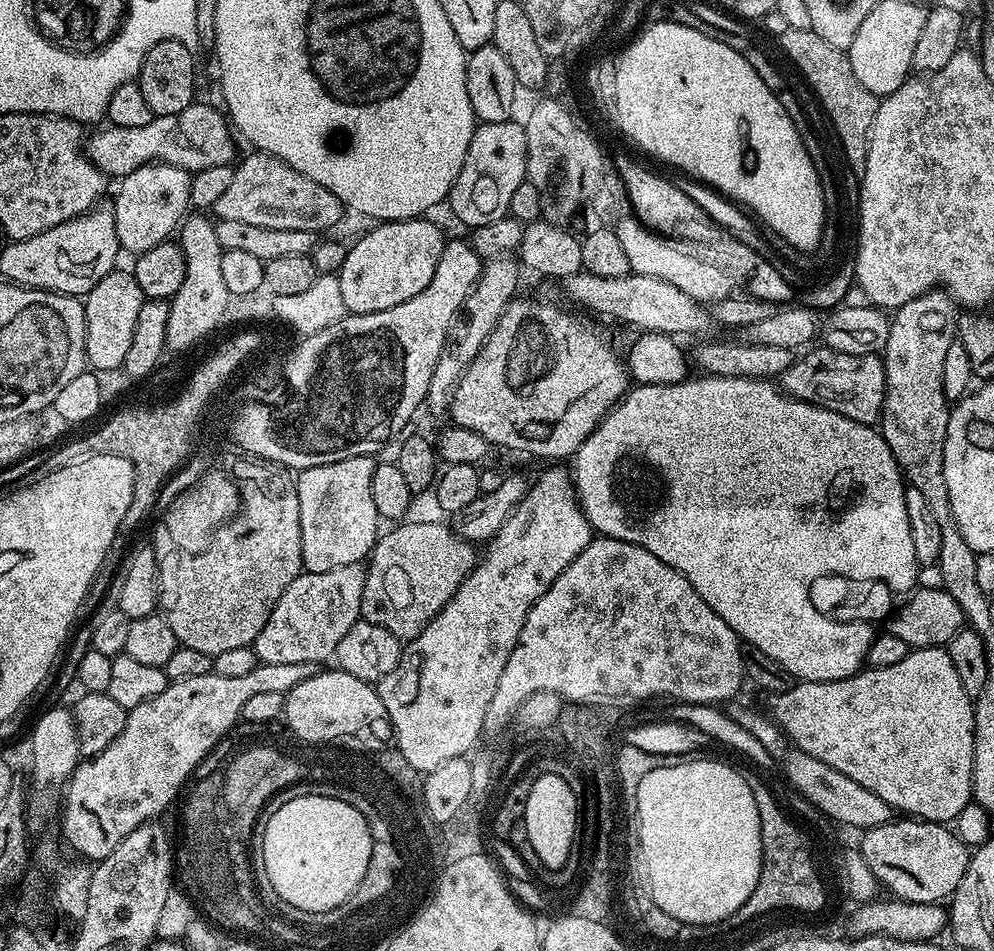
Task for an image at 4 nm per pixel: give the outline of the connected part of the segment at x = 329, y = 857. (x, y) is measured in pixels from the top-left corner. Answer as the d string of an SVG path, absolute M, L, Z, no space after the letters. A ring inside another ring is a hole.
M299 796L266 818L258 856L281 898L300 910L322 912L342 906L355 894L369 865L372 836L354 806L329 796Z

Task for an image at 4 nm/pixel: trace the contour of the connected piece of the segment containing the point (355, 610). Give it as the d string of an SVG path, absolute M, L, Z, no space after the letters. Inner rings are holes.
M363 563L321 572L301 571L300 576L282 590L282 598L278 598L270 618L266 618L266 626L258 630L258 638L250 645L257 661L319 665L327 656L328 659L335 657L338 642L342 642L346 630L361 619L365 571Z

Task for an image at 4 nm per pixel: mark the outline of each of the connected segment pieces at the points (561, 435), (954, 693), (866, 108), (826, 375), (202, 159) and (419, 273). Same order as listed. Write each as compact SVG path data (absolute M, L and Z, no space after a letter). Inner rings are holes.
M520 299L508 303L478 358L470 362L458 382L452 395L450 420L453 425L480 434L490 446L497 444L512 452L529 452L545 456L548 462L560 462L563 456L575 456L612 407L624 399L630 388L630 373L621 353L619 356L586 321L567 316L562 309L540 300Z
M941 646L938 648L917 648L909 651L906 658L902 658L902 662L897 662L894 666L882 666L881 668L865 667L863 670L856 673L850 678L842 678L841 680L831 680L830 682L810 682L809 680L803 682L793 683L790 690L786 690L782 695L776 694L771 697L772 704L776 709L770 712L770 715L777 724L782 726L782 731L789 741L796 743L795 747L799 751L810 754L814 758L818 758L818 762L826 762L826 766L834 766L834 770L842 770L842 774L852 778L859 785L864 786L868 790L872 790L874 794L878 794L879 798L890 805L897 813L907 814L912 818L919 818L921 820L935 820L937 822L952 822L955 821L961 810L970 803L973 799L972 792L972 767L974 766L974 700L973 697L966 694L966 690L962 690L962 681L958 678L958 670L954 670L954 662L950 662L950 654L947 647Z
M788 27L778 37L778 44L781 50L792 59L793 66L804 75L804 80L812 87L817 102L824 107L829 120L827 123L834 136L836 134L840 139L838 148L849 166L851 175L856 178L863 177L866 164L862 162L866 160L860 160L860 158L868 156L868 140L864 137L864 132L872 132L866 128L874 126L880 100L874 94L870 94L870 90L866 90L866 86L858 82L858 78L854 78L854 70L850 66L847 55L841 49L820 50L818 34L811 32L808 36L796 36L796 28Z
M816 347L797 355L793 359L792 365L778 377L780 391L788 396L793 396L795 400L801 400L814 406L822 406L826 410L834 410L834 414L842 414L854 422L875 425L879 421L880 411L884 409L886 370L883 359L874 354L862 354L861 356L858 354L842 354L833 348Z
M194 102L186 110L169 116L153 116L147 126L113 128L104 126L101 132L87 137L86 155L105 177L123 178L147 164L173 164L194 173L210 166L226 166L237 159L233 129L225 113L207 102Z
M432 218L377 223L356 245L348 248L338 275L342 302L351 315L390 310L390 306L398 306L430 286L434 270L438 270L438 258L442 258L446 235L428 219Z

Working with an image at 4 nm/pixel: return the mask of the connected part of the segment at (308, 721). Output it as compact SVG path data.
M318 670L310 678L298 682L298 686L283 697L284 720L301 736L317 740L327 736L342 738L340 732L346 732L350 738L356 738L356 728L364 733L364 724L376 724L380 716L388 716L386 706L382 706L382 698L369 681L339 670L331 671Z

